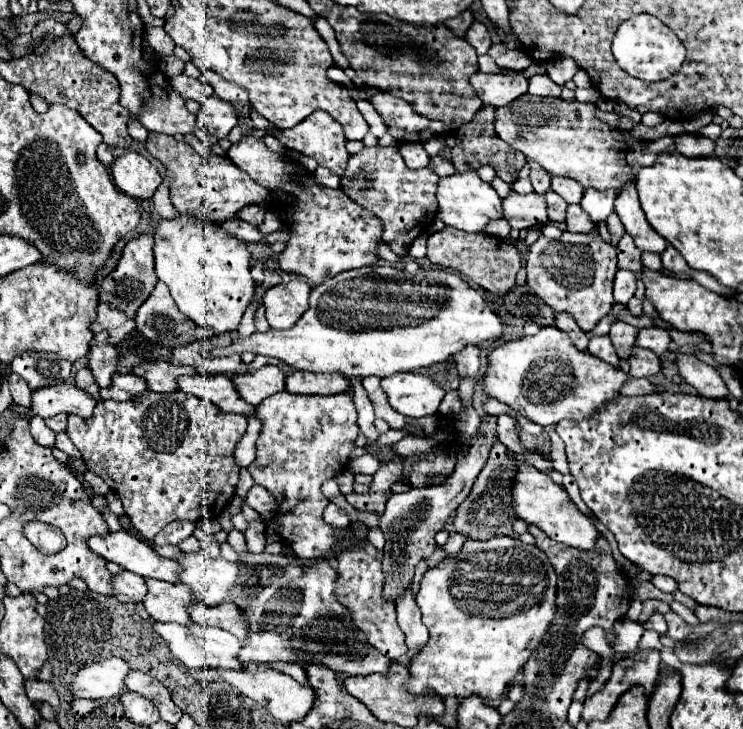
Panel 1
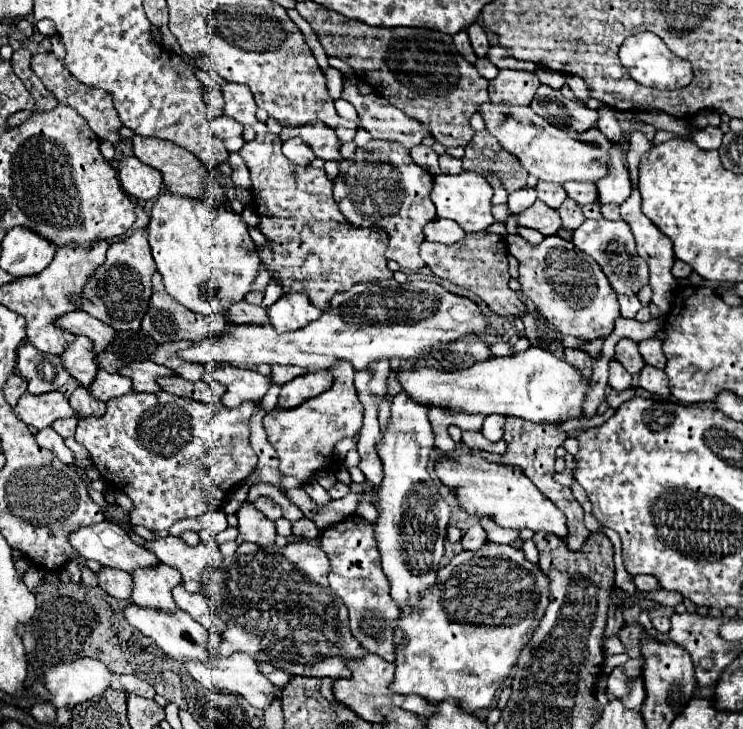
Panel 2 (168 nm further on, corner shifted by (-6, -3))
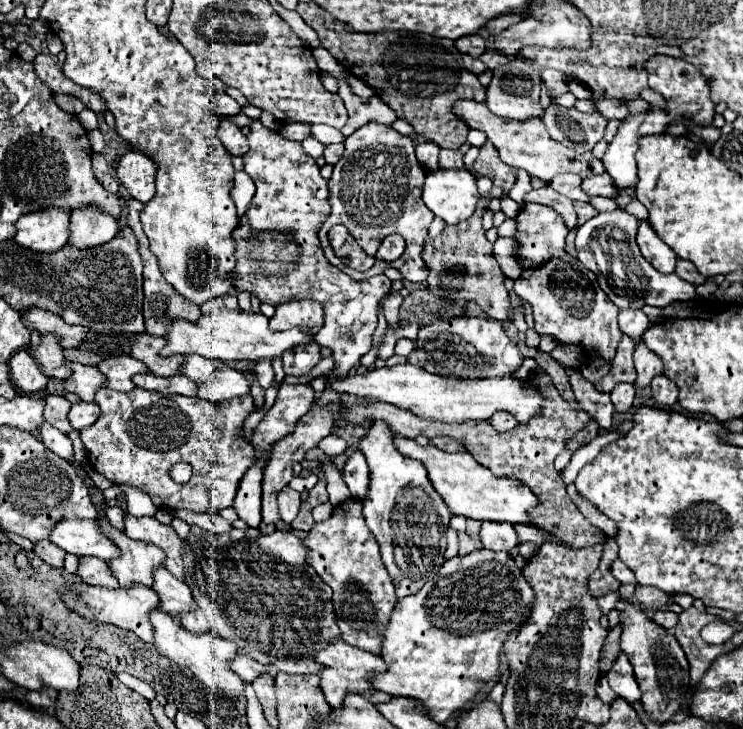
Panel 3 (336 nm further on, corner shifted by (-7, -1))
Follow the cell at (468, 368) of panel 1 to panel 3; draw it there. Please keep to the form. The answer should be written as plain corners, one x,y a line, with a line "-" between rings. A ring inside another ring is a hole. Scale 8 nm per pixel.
461,316
453,320
435,320
419,330
415,340
417,358
421,368
429,374
449,376
449,378
489,378
513,374
521,362
523,354
517,344
505,334
501,322
491,318

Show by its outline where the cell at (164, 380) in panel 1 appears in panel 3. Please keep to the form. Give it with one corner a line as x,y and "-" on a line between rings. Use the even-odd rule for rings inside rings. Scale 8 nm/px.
111,356
111,358
105,358
105,360
101,360
97,364
97,368
105,376
105,384
103,386
107,386
111,390
119,390
119,392
131,392
135,388
131,378
135,374
147,372
143,362
139,362
139,360
131,358
131,356

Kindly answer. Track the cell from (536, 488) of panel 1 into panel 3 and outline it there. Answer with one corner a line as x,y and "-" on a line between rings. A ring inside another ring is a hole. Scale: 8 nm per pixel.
399,434
393,436
393,444
403,456
415,458
425,466
433,488
439,492
439,496
445,500
453,514
479,522
489,520
521,524
529,520
529,510
533,510
537,504
537,496
525,484
517,482
515,478
493,478
493,474
485,466
477,464
469,452
447,454
435,446
419,446
415,440

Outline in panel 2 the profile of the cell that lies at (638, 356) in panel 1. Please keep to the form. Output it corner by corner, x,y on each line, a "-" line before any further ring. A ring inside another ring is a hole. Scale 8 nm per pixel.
644,364
642,372
640,372
640,386
654,392
654,394
660,394
660,396
670,394
666,372
662,372
658,368
652,368
650,364

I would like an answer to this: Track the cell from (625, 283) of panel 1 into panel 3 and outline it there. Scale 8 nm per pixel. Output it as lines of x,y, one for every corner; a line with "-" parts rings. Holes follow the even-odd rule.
621,310
619,312
619,328
635,344
639,344
643,340
645,330
649,328
649,318
645,316
643,310

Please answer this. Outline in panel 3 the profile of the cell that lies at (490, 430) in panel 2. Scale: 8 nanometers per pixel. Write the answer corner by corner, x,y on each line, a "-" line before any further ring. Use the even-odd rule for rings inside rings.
497,412
497,414
493,414
493,418
491,418
491,426
495,428
495,430
511,430
513,426
517,424
517,420
513,418
513,414
505,414
505,412

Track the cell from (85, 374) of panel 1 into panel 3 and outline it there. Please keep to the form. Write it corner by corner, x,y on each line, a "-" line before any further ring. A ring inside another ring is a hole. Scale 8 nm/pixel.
79,402
79,404
73,404
69,410
69,422
75,430
89,428
97,418
99,418
99,406
93,402
91,404

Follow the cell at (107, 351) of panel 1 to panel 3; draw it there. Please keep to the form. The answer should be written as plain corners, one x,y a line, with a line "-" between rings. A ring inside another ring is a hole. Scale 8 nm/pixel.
45,334
41,336
41,342
37,348
29,348
29,354
33,354
33,358
37,358
37,362
41,362
41,370
45,370
45,374
49,374
49,378
67,378
69,376
69,368
65,366
65,358
61,352
61,344
57,342
57,338
53,334

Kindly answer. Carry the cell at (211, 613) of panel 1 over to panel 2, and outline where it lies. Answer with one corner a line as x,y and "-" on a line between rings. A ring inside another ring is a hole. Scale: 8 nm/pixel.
176,586
172,590
174,600
180,610
188,614
197,622
200,622
205,628
211,629
216,625
216,617
211,611
207,599
201,593
188,594
182,586

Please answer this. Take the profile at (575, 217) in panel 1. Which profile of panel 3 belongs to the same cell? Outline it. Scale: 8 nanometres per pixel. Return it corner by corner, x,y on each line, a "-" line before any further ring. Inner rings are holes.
617,208
609,214
597,214
593,220
585,222
577,228
575,246
579,252
579,262
597,276
599,288
615,302
617,308
633,308
639,310
643,306
657,306
665,308
677,300
691,300
695,298
695,286
681,280
677,274
661,274
657,272
639,252
635,242
639,228
639,220
625,210

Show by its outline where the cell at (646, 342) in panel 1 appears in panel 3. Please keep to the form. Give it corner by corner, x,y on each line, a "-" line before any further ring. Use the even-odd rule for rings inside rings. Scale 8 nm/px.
639,344
635,348
635,370
637,370
635,388
645,388
655,376
663,374
663,362
661,358
657,358
657,354
649,352
647,346

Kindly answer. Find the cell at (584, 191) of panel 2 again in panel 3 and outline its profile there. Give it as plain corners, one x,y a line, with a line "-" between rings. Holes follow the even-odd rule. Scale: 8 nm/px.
607,172
599,174
599,176
593,176
593,178
585,178
583,180
583,192
587,196
607,196
607,198
613,198
617,192
617,186
613,186
613,178
609,178

